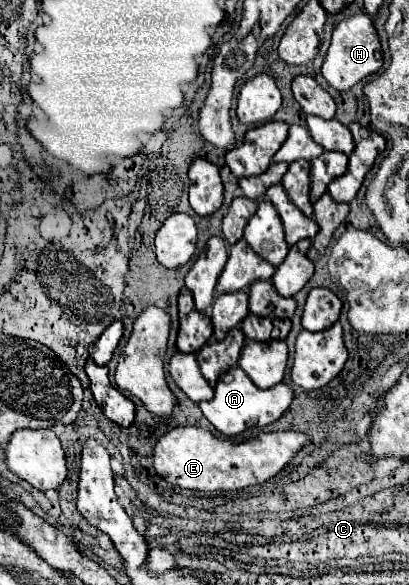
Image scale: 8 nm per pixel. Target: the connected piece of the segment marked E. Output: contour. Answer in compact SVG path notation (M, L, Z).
M176 427L162 435L154 447L154 469L172 485L190 491L230 491L258 485L274 477L308 441L304 433L276 431L262 433L244 443L214 437L206 427Z

